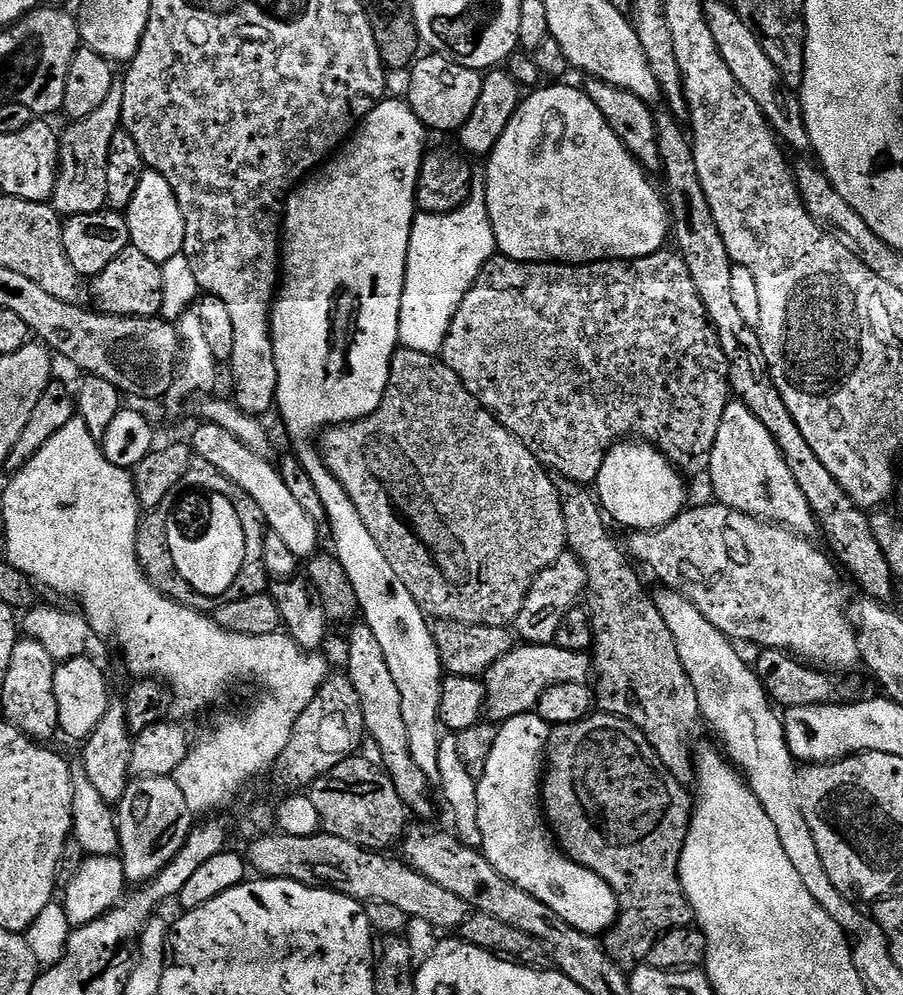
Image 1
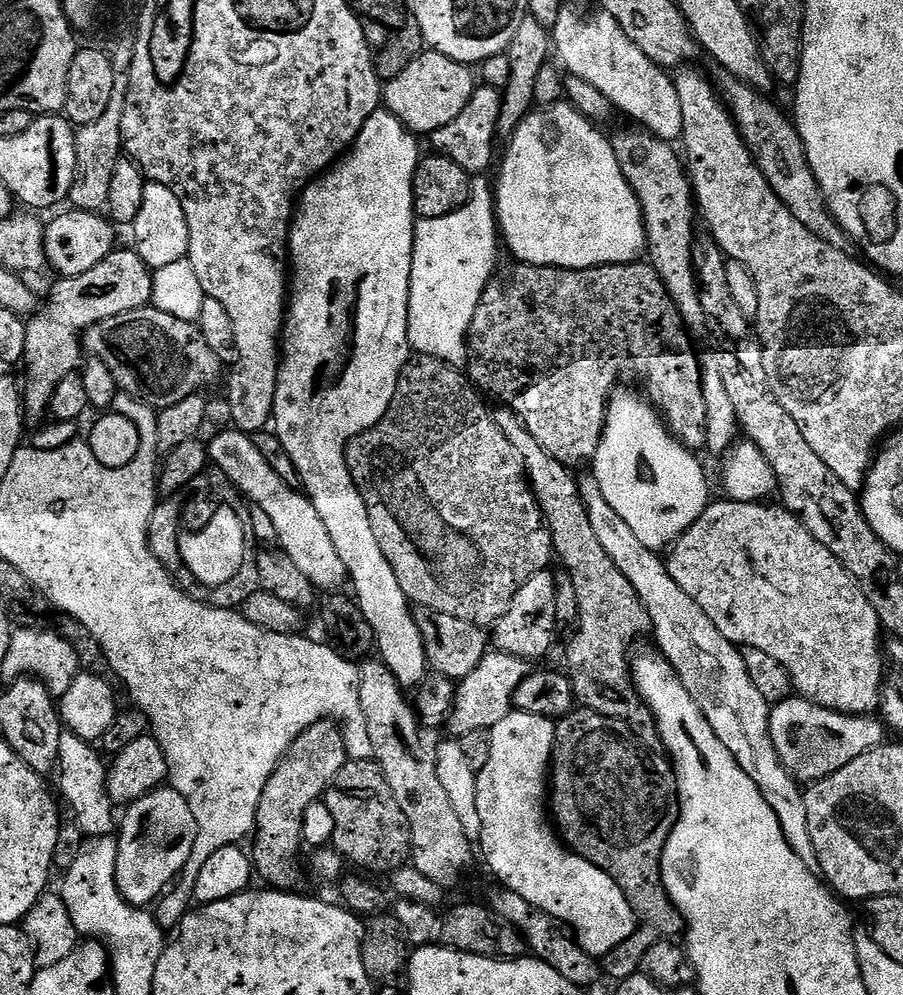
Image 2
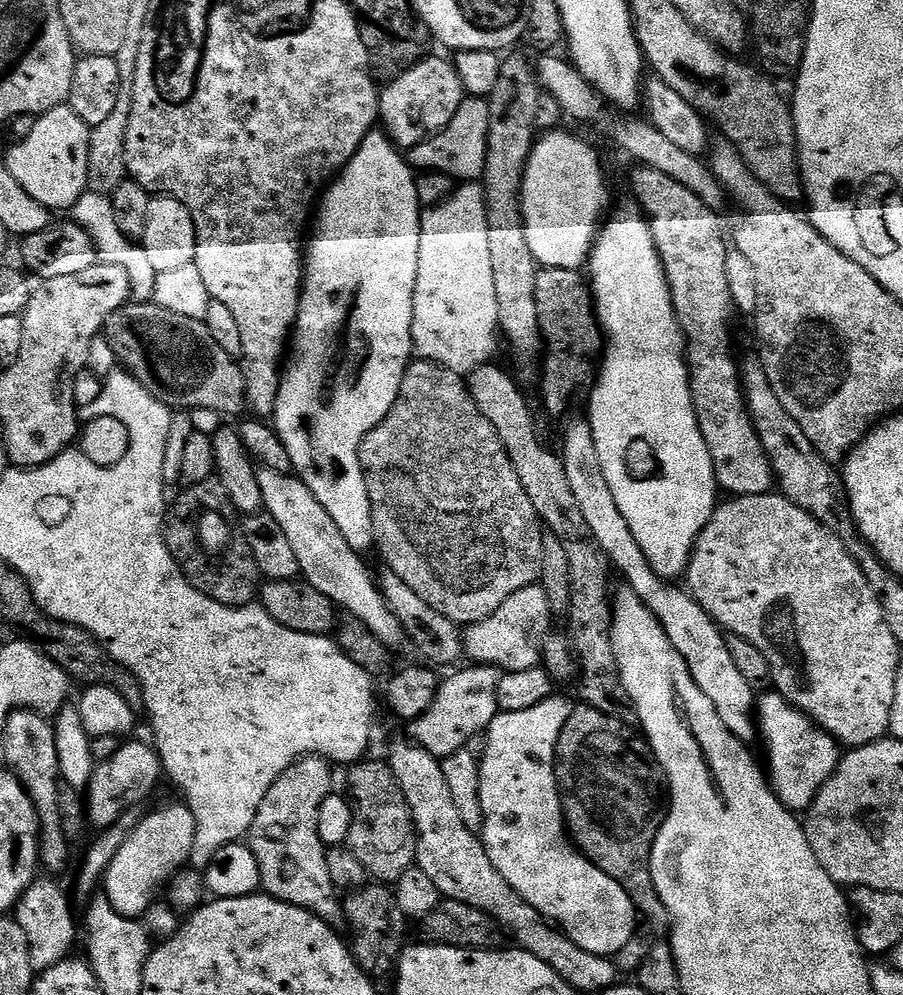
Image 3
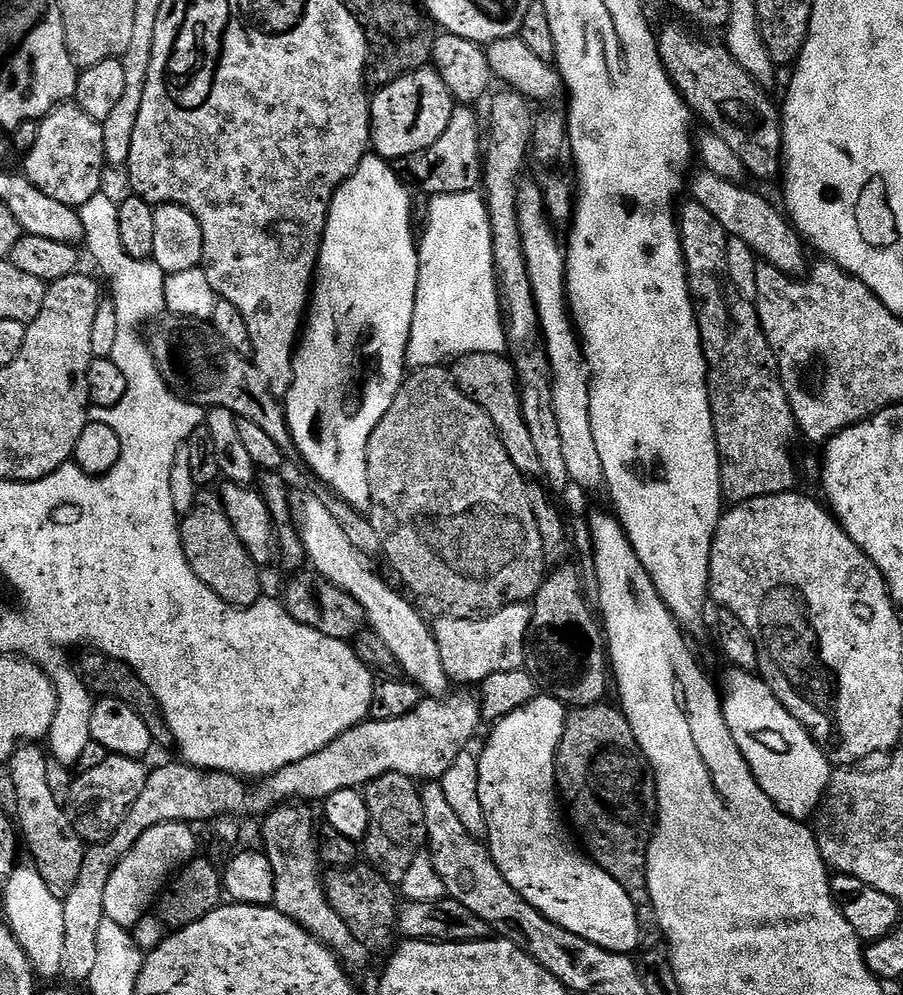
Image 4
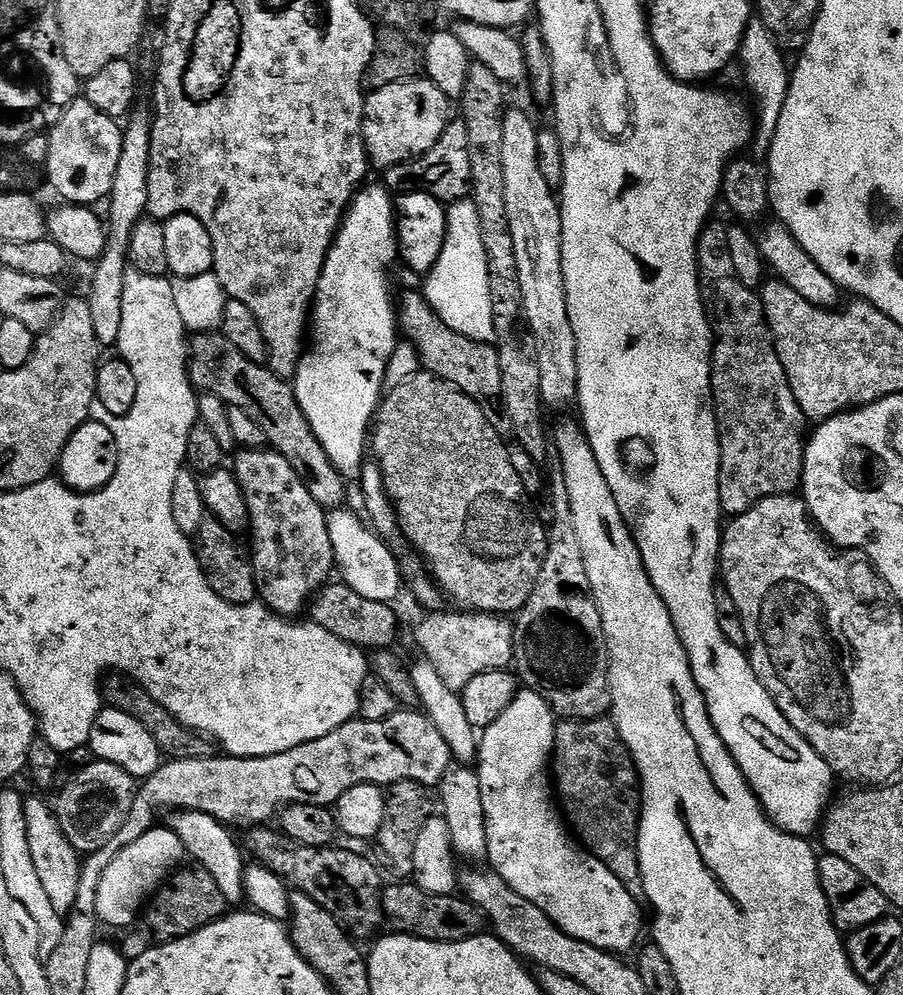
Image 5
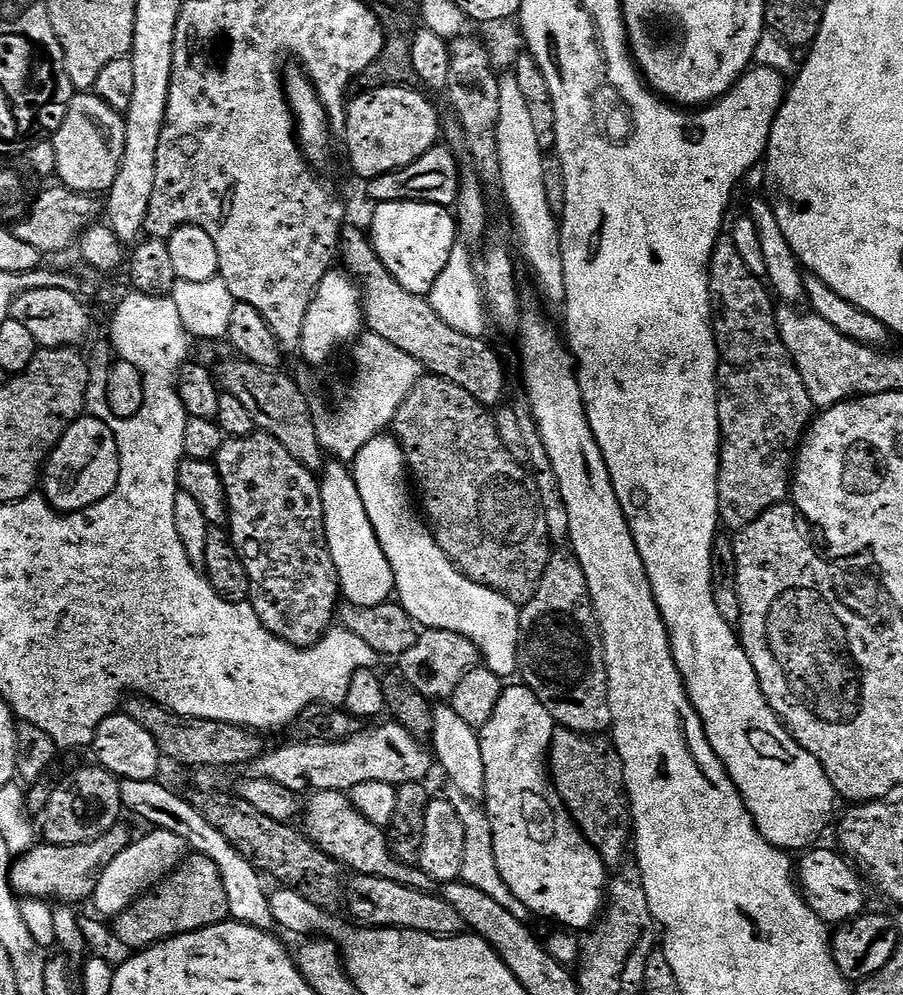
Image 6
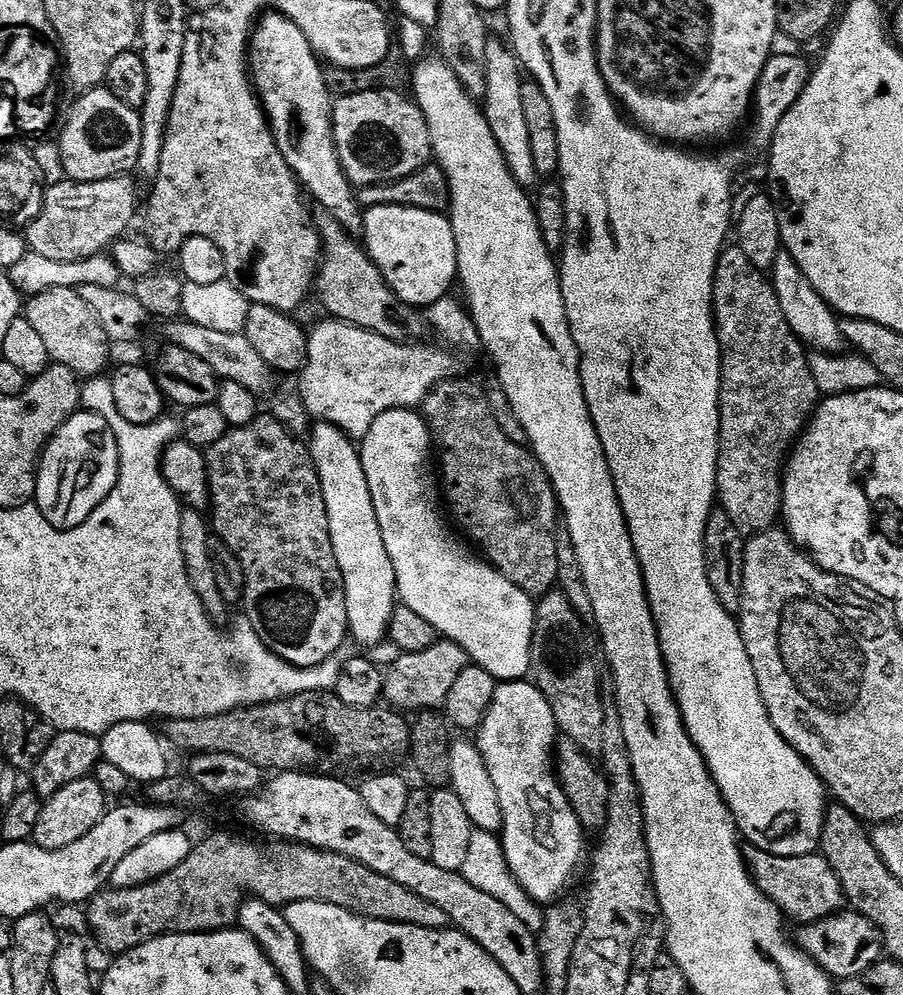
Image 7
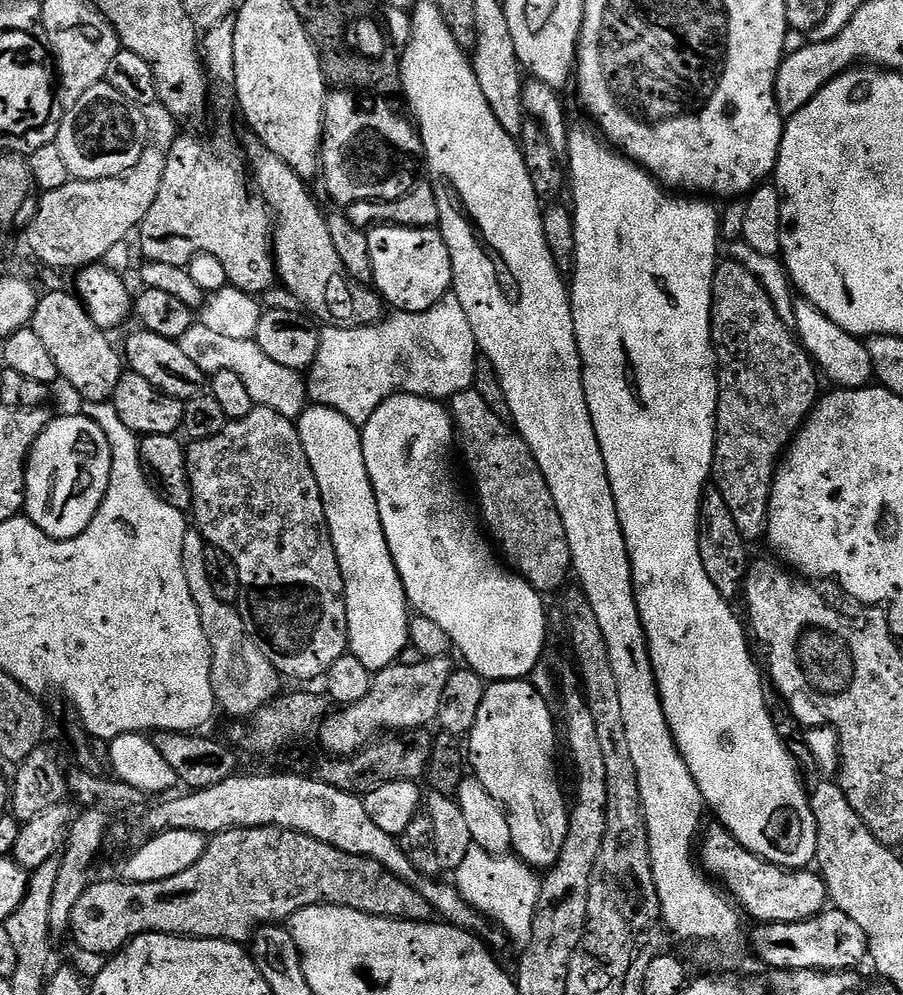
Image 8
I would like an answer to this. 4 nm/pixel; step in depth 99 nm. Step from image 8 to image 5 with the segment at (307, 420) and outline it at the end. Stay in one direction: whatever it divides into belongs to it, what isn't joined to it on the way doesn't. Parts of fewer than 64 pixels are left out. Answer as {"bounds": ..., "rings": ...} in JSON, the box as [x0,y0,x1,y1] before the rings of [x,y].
{"bounds":[327,507,400,604],"rings":[[[343,507],[327,513],[328,533],[330,534],[332,549],[336,555],[336,568],[339,575],[341,572],[344,575],[341,576],[343,583],[349,584],[354,590],[358,590],[358,594],[362,594],[362,598],[370,598],[374,602],[382,602],[383,604],[392,604],[395,601],[395,596],[400,592],[400,564],[396,561],[395,554],[384,545],[387,543],[377,536],[363,519],[360,521],[354,513],[348,511],[347,507]]]}

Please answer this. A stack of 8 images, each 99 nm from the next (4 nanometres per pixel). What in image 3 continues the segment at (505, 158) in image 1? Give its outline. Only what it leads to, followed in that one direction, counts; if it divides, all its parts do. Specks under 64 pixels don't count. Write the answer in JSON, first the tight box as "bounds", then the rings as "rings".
{"bounds":[520,131,608,270],"rings":[[[564,131],[543,133],[533,144],[524,171],[520,205],[524,215],[526,243],[537,265],[540,268],[580,270],[592,255],[592,245],[596,243],[605,219],[608,180],[604,177],[599,154],[582,137]]]}

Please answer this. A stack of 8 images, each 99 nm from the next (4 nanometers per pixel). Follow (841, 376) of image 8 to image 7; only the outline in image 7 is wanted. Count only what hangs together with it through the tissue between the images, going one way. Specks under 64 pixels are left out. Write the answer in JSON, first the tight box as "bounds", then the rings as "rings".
{"bounds":[770,250,846,354],"rings":[[[782,250],[774,258],[770,279],[773,290],[778,294],[778,306],[782,306],[782,314],[786,314],[786,322],[801,344],[818,352],[840,354],[845,351],[846,341],[840,329],[837,313],[833,312],[832,307],[820,297],[818,290],[810,286],[806,274],[802,274],[798,262],[794,262],[789,252]]]}

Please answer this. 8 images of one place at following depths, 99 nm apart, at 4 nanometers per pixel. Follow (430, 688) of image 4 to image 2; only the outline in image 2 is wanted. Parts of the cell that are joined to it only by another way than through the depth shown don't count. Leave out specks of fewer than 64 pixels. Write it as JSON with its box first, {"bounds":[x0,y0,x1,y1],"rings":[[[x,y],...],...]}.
{"bounds":[207,430,349,594],"rings":[[[235,430],[217,432],[220,433],[213,440],[207,441],[209,461],[220,468],[232,486],[240,487],[252,504],[262,506],[262,510],[270,514],[270,522],[274,522],[274,530],[278,530],[279,551],[286,553],[321,593],[332,594],[343,589],[340,587],[349,583],[348,571],[342,558],[338,558],[330,530],[326,530],[322,518],[318,518],[318,510],[314,510],[307,495],[270,470],[270,462],[262,458],[249,433]]]}

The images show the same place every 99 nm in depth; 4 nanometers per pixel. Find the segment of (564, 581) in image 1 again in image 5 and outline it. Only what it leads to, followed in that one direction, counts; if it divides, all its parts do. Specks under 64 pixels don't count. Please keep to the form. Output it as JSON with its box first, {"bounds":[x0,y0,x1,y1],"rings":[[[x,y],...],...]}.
{"bounds":[416,610,514,693],"rings":[[[432,610],[416,628],[416,644],[420,647],[419,655],[434,666],[438,678],[450,686],[450,690],[460,693],[478,674],[490,670],[507,669],[513,663],[514,650],[513,625],[507,619],[496,614],[473,614],[468,610]]]}

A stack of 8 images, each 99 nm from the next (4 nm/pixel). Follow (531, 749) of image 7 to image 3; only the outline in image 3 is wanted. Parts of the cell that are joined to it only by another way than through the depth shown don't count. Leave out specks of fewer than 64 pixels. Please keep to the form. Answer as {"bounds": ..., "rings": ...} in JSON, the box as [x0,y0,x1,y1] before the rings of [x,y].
{"bounds":[479,694,638,958],"rings":[[[554,694],[546,702],[538,702],[538,706],[530,706],[530,710],[500,712],[494,717],[492,725],[489,726],[486,733],[484,754],[479,757],[481,810],[484,815],[482,839],[484,849],[486,850],[490,862],[494,866],[494,870],[498,870],[498,874],[502,874],[502,878],[506,878],[506,882],[510,887],[514,889],[526,903],[530,906],[534,906],[534,910],[538,910],[540,916],[555,925],[559,931],[563,932],[568,939],[573,940],[582,950],[590,950],[590,954],[598,954],[599,956],[612,958],[615,957],[616,953],[625,951],[625,949],[631,945],[628,943],[631,942],[632,935],[636,932],[638,913],[636,907],[632,905],[632,900],[626,894],[626,890],[622,890],[622,886],[618,886],[618,882],[614,882],[614,878],[602,874],[602,870],[598,870],[598,866],[594,866],[578,851],[564,826],[564,811],[560,805],[560,788],[556,784],[556,747],[558,746],[558,738],[562,734],[562,726],[566,726],[566,718],[570,718],[573,707],[573,701],[568,701],[566,697],[560,696],[560,694]]]}

